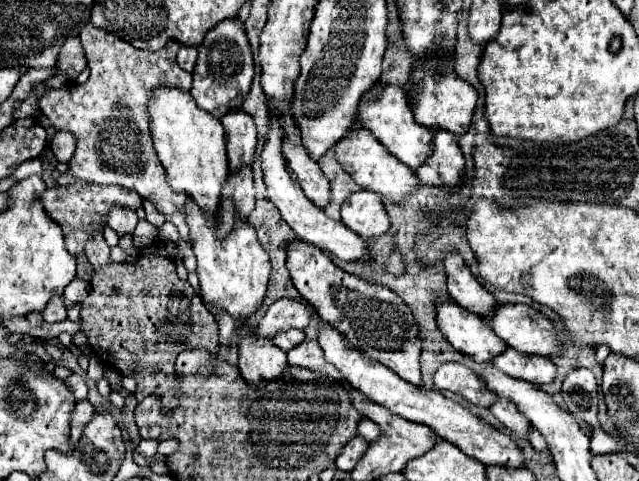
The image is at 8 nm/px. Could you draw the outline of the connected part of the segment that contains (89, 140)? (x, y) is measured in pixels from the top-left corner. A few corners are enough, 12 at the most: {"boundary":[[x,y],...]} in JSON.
{"boundary":[[84,25],[90,77],[40,97],[76,137],[70,173],[122,185],[188,241],[148,93],[192,87],[178,41],[140,51]]}

